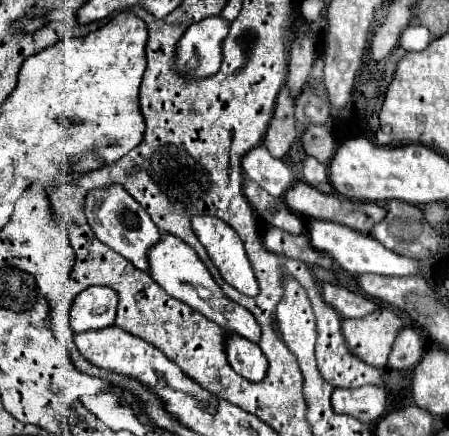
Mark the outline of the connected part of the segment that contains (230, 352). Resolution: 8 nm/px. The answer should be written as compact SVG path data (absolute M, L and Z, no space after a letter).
M226 333L224 341L224 351L230 367L248 381L262 381L268 369L268 359L264 357L258 343L238 337L236 333Z

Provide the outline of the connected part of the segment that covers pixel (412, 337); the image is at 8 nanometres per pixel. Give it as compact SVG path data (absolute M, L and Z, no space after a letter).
M404 325L394 339L388 365L390 365L390 369L398 369L398 371L412 369L422 359L422 353L424 353L424 345L422 345L418 333L412 327Z

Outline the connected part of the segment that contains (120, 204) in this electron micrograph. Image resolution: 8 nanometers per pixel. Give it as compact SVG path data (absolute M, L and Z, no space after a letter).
M120 185L90 191L86 197L86 217L96 237L104 245L126 257L136 269L148 273L148 251L160 241L162 235L148 217L148 213L140 205L136 205L136 201Z

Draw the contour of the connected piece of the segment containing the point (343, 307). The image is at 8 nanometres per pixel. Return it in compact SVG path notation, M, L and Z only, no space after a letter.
M330 283L322 285L322 297L334 311L338 311L340 317L364 317L378 309L372 299Z

